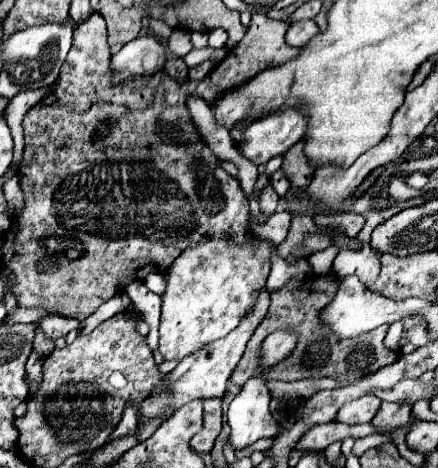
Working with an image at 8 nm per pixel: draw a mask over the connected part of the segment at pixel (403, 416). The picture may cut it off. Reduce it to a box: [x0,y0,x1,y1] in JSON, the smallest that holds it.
[375,401,411,429]

